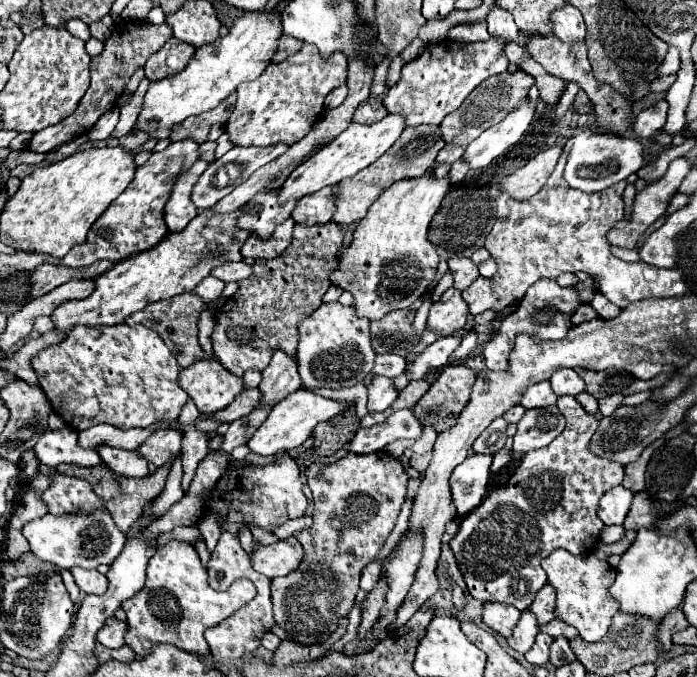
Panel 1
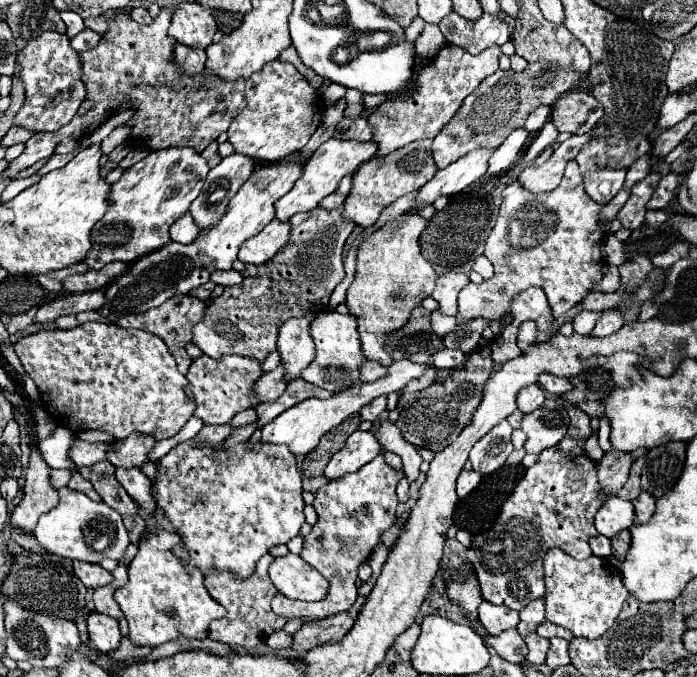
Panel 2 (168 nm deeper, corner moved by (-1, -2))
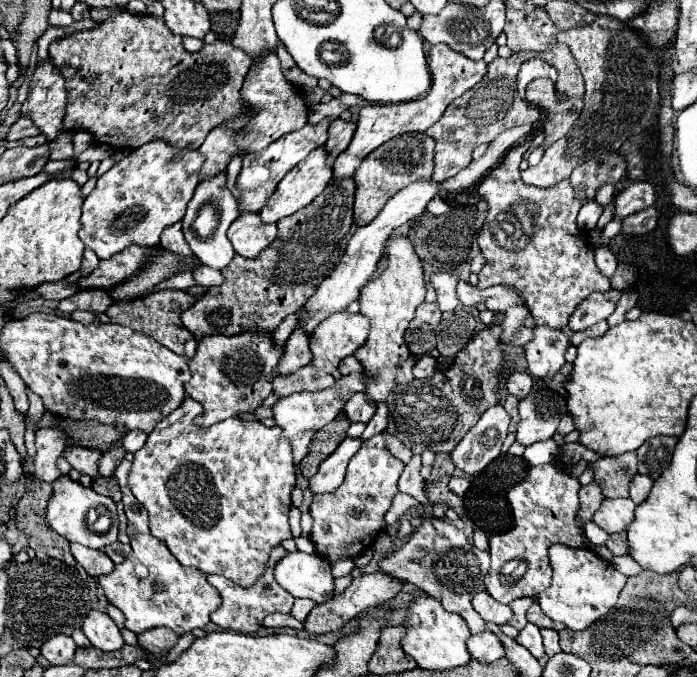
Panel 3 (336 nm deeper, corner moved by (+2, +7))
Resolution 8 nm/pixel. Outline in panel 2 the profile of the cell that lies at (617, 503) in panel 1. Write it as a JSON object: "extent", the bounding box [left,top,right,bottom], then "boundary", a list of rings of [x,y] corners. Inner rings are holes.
{"extent":[595,497,635,537],"boundary":[[[611,497],[603,503],[603,507],[597,511],[595,527],[605,537],[615,537],[619,531],[629,529],[635,525],[635,509],[631,501]]]}

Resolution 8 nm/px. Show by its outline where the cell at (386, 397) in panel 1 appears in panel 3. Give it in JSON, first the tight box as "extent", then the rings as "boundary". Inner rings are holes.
{"extent":[344,392,376,422],"boundary":[[[358,392],[346,402],[344,412],[352,422],[368,422],[376,412],[376,404],[366,398],[366,392]]]}

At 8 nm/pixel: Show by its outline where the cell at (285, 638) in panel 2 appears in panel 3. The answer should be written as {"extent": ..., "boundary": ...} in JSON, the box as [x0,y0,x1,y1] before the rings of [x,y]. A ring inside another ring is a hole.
{"extent":[264,614,302,630],"boundary":[[[270,614],[264,618],[264,626],[268,628],[292,628],[292,630],[302,630],[302,622],[292,618],[290,614]]]}

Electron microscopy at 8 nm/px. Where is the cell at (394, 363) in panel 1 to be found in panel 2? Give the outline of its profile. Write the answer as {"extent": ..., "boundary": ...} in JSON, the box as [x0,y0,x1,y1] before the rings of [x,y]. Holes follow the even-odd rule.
{"extent":[359,361,387,383],"boundary":[[[365,361],[361,367],[359,367],[359,379],[363,383],[371,383],[371,381],[377,381],[379,377],[383,377],[387,371],[387,367],[379,365],[379,363],[369,363]]]}

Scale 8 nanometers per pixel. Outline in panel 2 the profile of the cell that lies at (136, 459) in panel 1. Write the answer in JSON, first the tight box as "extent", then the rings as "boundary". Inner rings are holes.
{"extent":[113,469,225,647],"boundary":[[[117,469],[117,481],[125,487],[129,497],[137,503],[139,515],[145,521],[145,533],[139,539],[139,551],[129,565],[129,581],[115,589],[113,597],[119,603],[127,623],[129,623],[129,639],[135,645],[151,645],[159,647],[167,641],[189,637],[189,639],[205,639],[209,635],[209,623],[213,619],[225,617],[225,609],[211,599],[203,585],[203,575],[199,569],[187,573],[185,565],[171,553],[171,547],[179,543],[177,533],[169,533],[163,529],[155,515],[155,501],[151,497],[151,479],[147,479],[141,469]]]}

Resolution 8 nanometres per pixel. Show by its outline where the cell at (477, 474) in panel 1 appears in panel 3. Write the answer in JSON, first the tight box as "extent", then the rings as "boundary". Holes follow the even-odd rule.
{"extent":[448,476,470,496],"boundary":[[[452,476],[448,482],[448,488],[458,496],[462,496],[468,490],[468,486],[470,486],[470,480],[466,476]]]}

